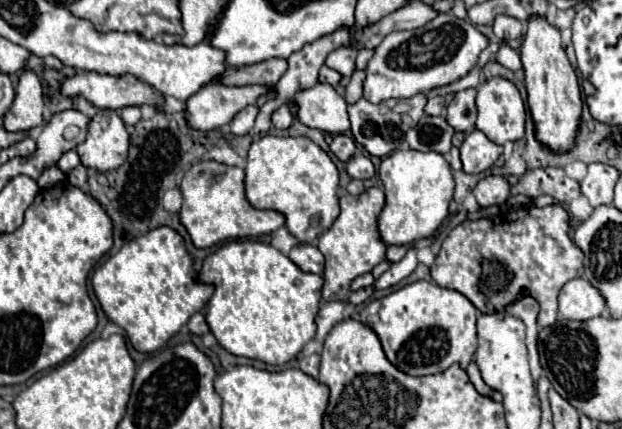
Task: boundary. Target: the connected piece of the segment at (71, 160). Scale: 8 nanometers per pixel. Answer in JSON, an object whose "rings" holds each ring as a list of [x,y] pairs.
{"rings":[[[70,149],[68,153],[64,153],[64,157],[60,157],[60,161],[56,163],[64,173],[70,173],[76,165],[80,165],[82,161],[80,161],[80,157],[78,157],[78,153],[74,151],[74,149]]]}

